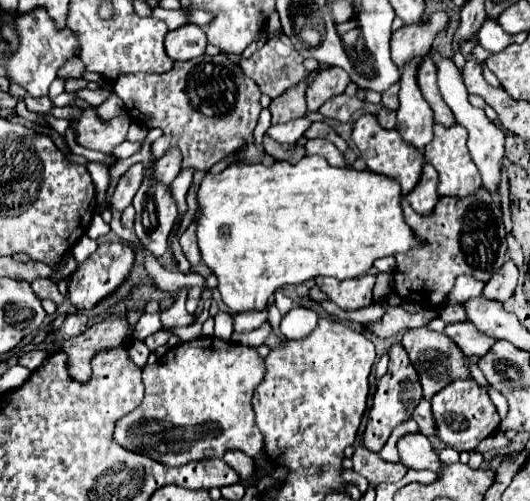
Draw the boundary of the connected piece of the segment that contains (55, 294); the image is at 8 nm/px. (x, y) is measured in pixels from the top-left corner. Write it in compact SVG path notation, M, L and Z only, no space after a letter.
M37 278L37 280L33 280L33 290L35 290L35 294L39 294L39 298L43 300L43 298L51 298L55 304L61 304L63 302L63 294L59 292L59 288L57 288L57 282L53 282L53 280L49 280L49 278Z

